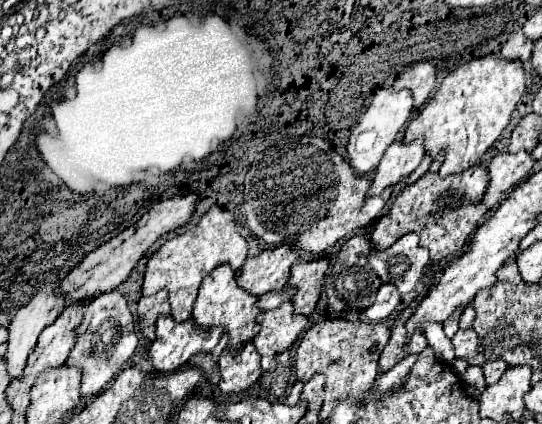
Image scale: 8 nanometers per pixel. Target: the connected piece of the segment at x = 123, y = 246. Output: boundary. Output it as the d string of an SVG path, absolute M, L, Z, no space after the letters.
M196 192L176 194L176 196L168 198L168 200L162 200L162 202L154 204L134 226L126 228L122 234L118 234L110 242L106 242L100 248L96 248L94 252L86 254L84 260L60 282L68 302L88 300L92 296L98 296L102 292L108 292L108 290L114 290L116 286L120 286L130 276L130 272L134 270L138 260L148 252L148 248L162 234L168 234L168 232L188 224L192 220L192 214L196 210L196 202L198 202L198 194Z

